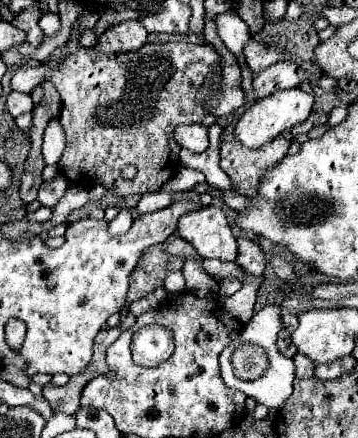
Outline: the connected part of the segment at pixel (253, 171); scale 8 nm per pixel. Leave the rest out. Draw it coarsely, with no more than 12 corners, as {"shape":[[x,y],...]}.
{"shape":[[233,133],[221,139],[221,169],[237,193],[253,195],[265,171],[287,155],[279,135],[247,149]]}

